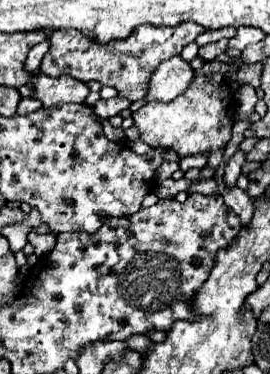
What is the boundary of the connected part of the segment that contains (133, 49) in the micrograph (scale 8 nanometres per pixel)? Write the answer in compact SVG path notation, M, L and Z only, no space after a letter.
M186 21L176 27L152 27L152 25L142 25L136 31L130 33L128 39L112 41L112 43L96 43L82 35L76 29L60 29L52 31L50 39L50 51L46 53L40 71L58 77L58 75L70 75L78 81L98 81L100 85L110 85L118 89L118 93L130 101L144 99L148 93L148 81L152 71L164 61L170 59L172 55L180 55L182 47L192 43L200 33L206 29Z

